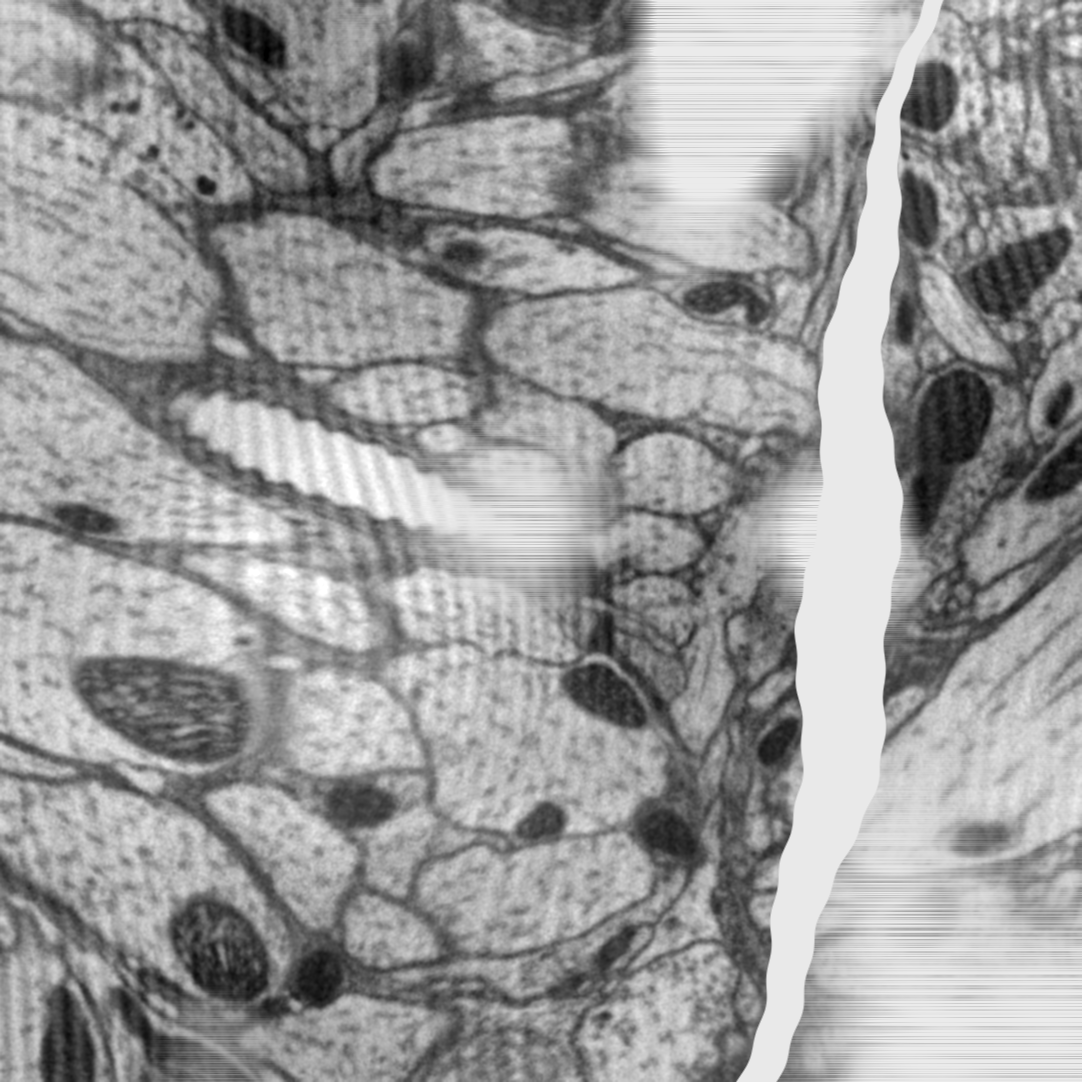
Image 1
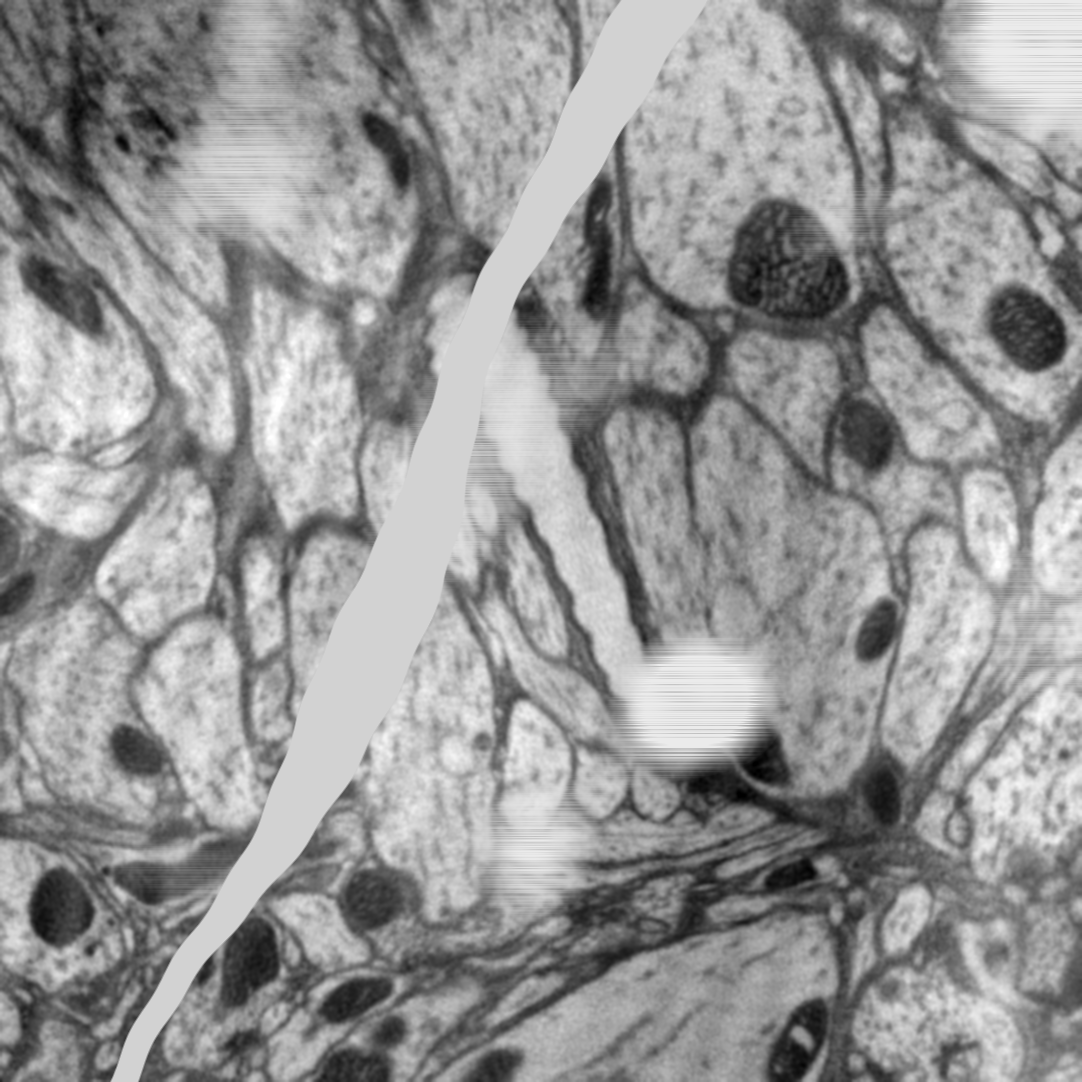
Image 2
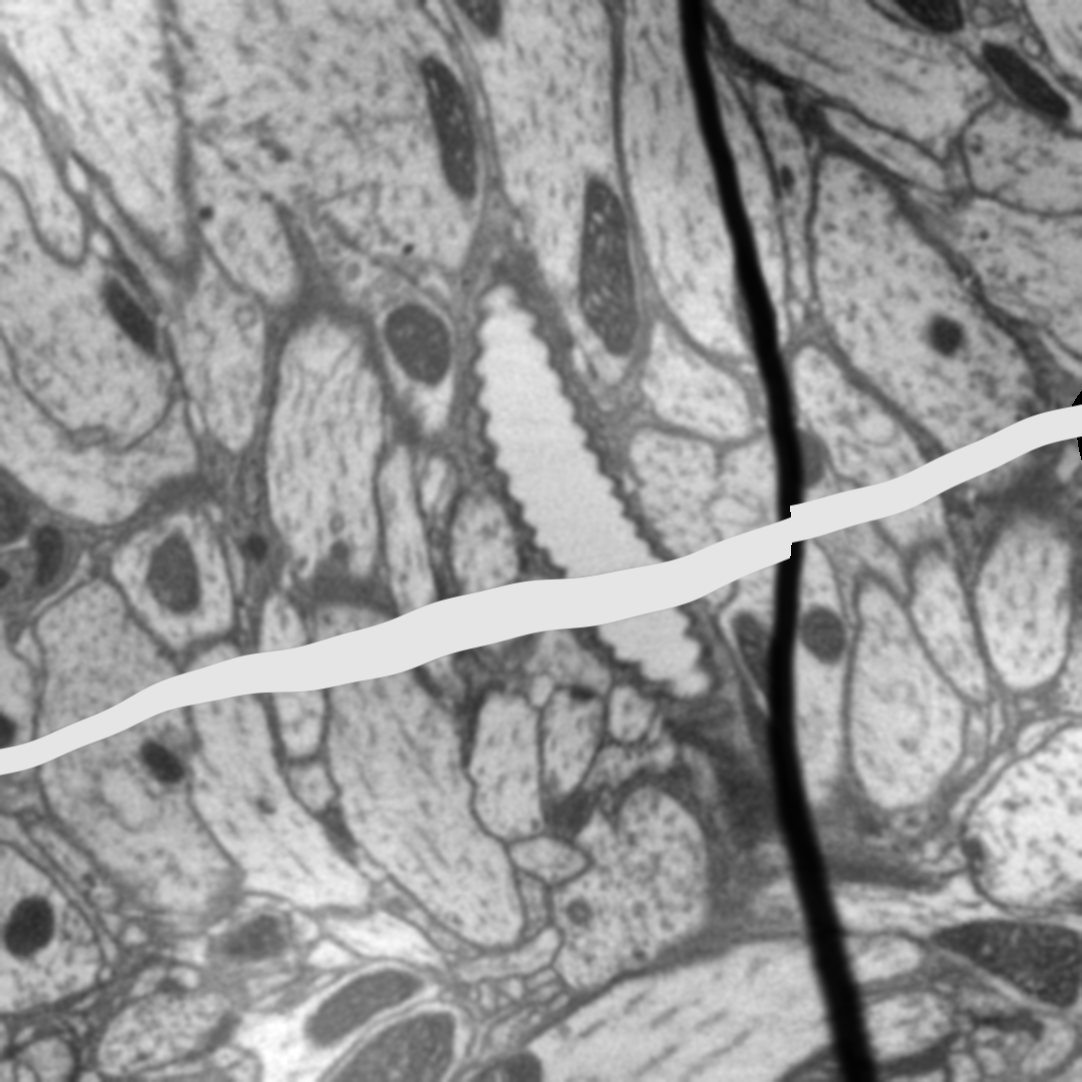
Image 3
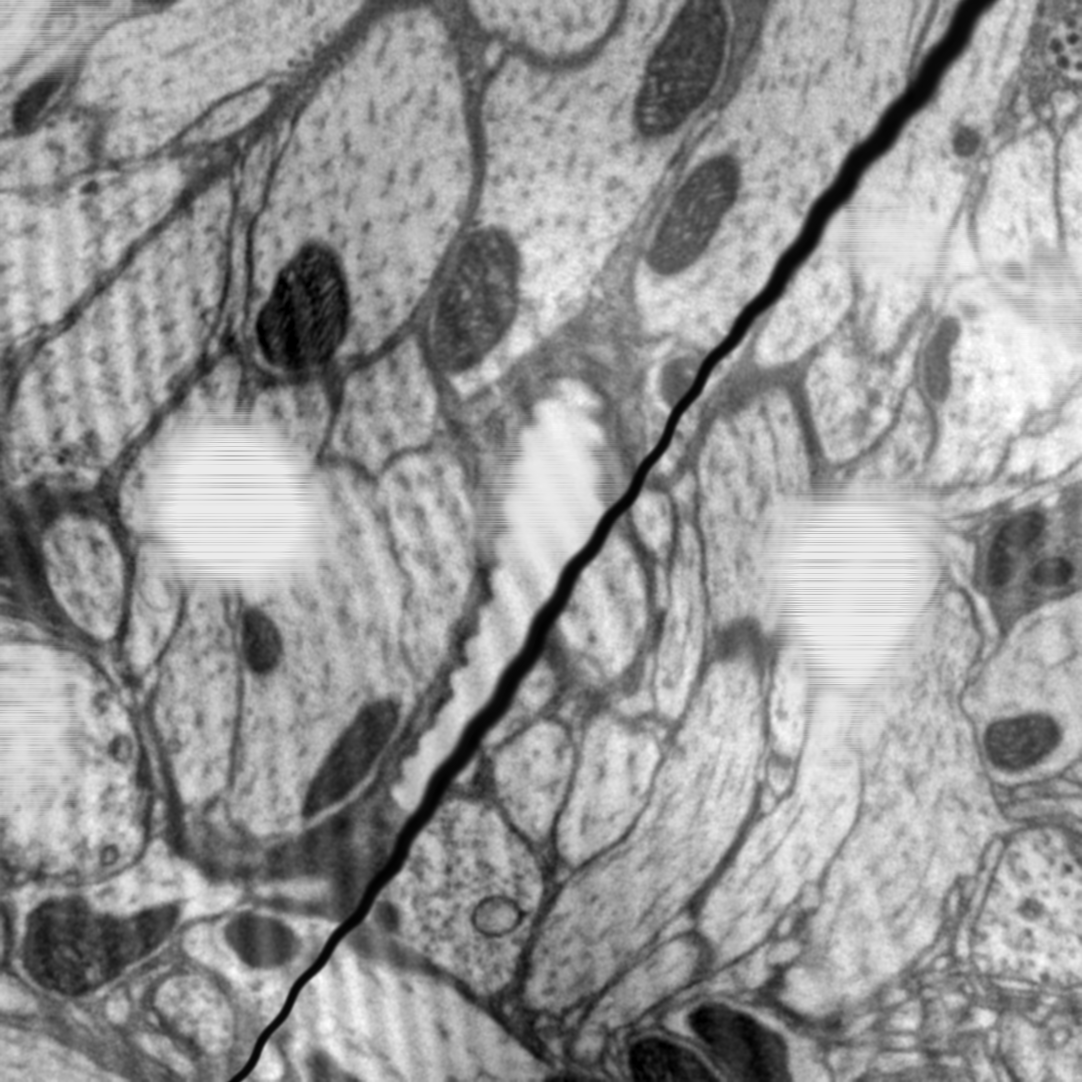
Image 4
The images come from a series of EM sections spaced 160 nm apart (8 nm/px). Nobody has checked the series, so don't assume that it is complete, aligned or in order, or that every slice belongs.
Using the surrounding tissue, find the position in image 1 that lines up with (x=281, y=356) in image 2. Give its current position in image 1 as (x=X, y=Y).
(x=310, y=283)

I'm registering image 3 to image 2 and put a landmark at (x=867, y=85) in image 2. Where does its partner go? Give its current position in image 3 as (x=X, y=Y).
(x=777, y=84)

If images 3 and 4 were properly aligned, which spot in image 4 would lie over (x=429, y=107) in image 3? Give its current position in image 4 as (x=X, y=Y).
(x=742, y=179)

